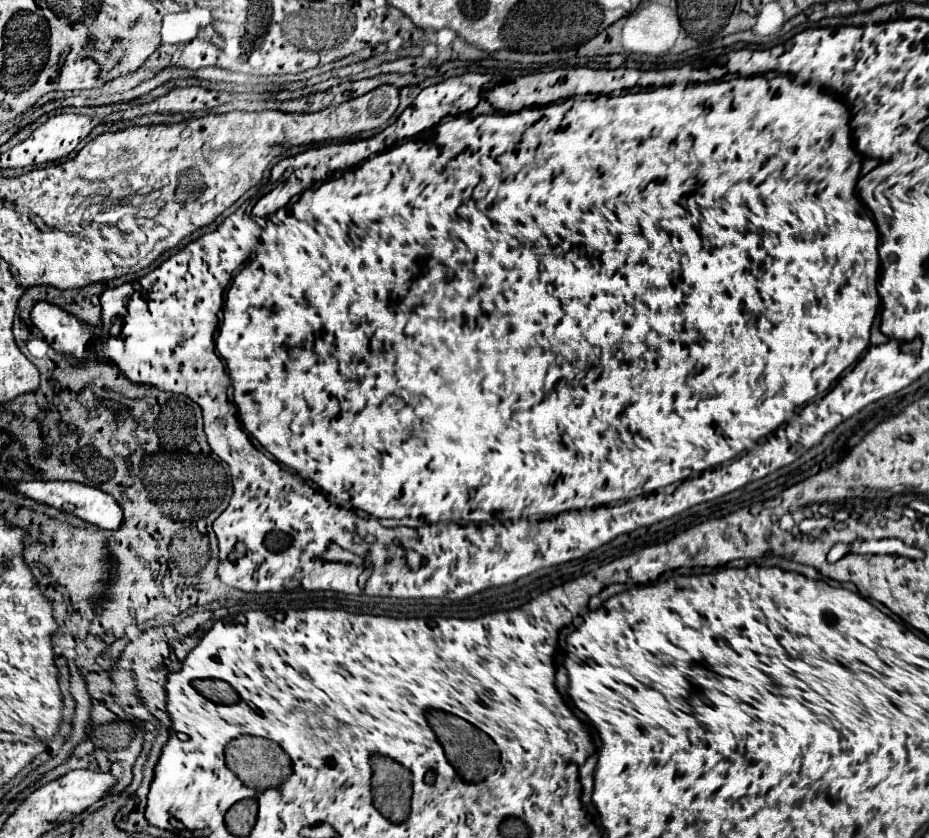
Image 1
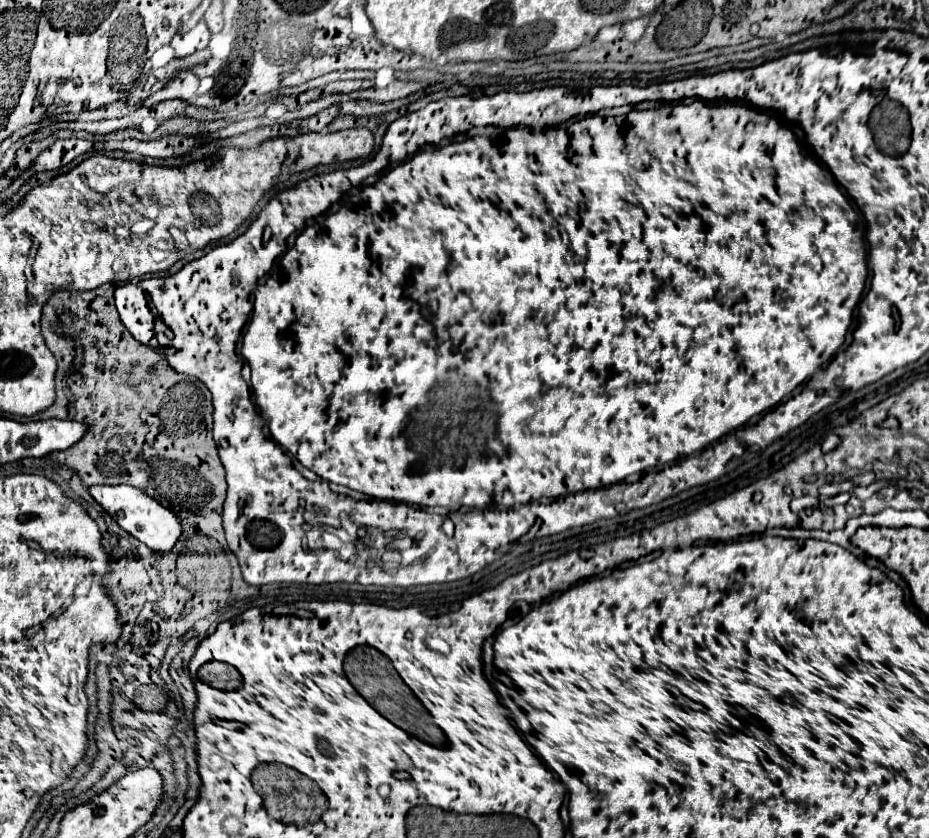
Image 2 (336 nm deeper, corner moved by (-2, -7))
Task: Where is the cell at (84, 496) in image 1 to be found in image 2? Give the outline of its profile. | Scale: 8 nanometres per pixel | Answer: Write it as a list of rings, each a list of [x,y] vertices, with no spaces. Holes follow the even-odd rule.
[[[91,486],[91,496],[109,512],[123,530],[127,530],[131,536],[135,536],[139,542],[143,542],[153,552],[169,552],[173,550],[175,542],[181,536],[181,520],[177,518],[177,512],[163,506],[155,498],[147,496],[143,490],[137,490],[133,486]]]

